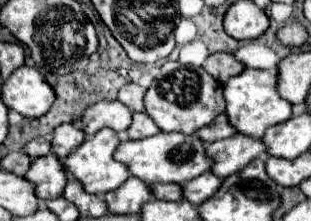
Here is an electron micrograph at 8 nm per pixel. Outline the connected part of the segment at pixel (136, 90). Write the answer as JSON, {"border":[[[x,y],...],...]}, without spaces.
{"border":[[[127,84],[119,90],[119,102],[123,102],[131,112],[143,112],[143,96],[145,88],[139,84]]]}

